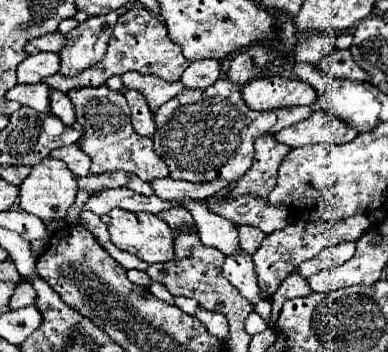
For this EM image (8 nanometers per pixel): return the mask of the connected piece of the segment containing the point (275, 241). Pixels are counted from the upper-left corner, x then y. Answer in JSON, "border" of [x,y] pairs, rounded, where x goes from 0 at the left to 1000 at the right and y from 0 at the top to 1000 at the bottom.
{"border":[[[907,611],[907,616],[876,622],[866,634],[845,634],[845,628],[768,628],[768,634],[737,639],[727,656],[686,668],[680,685],[675,685],[675,696],[670,696],[670,707],[649,724],[655,730],[655,764],[660,764],[660,781],[665,781],[675,844],[686,855],[701,855],[706,827],[722,815],[722,804],[753,770],[763,770],[763,759],[778,741],[804,736],[830,707],[856,702],[856,696],[866,696],[876,685],[918,685],[954,645],[959,645],[959,628],[948,622],[948,611]]]}

